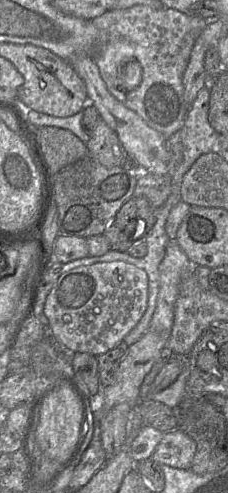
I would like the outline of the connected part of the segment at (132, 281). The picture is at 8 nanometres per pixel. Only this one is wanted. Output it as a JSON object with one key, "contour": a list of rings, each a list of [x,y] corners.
{"contour":[[[125,261],[98,262],[64,272],[44,303],[49,334],[70,352],[99,356],[118,346],[148,306],[148,274]]]}

